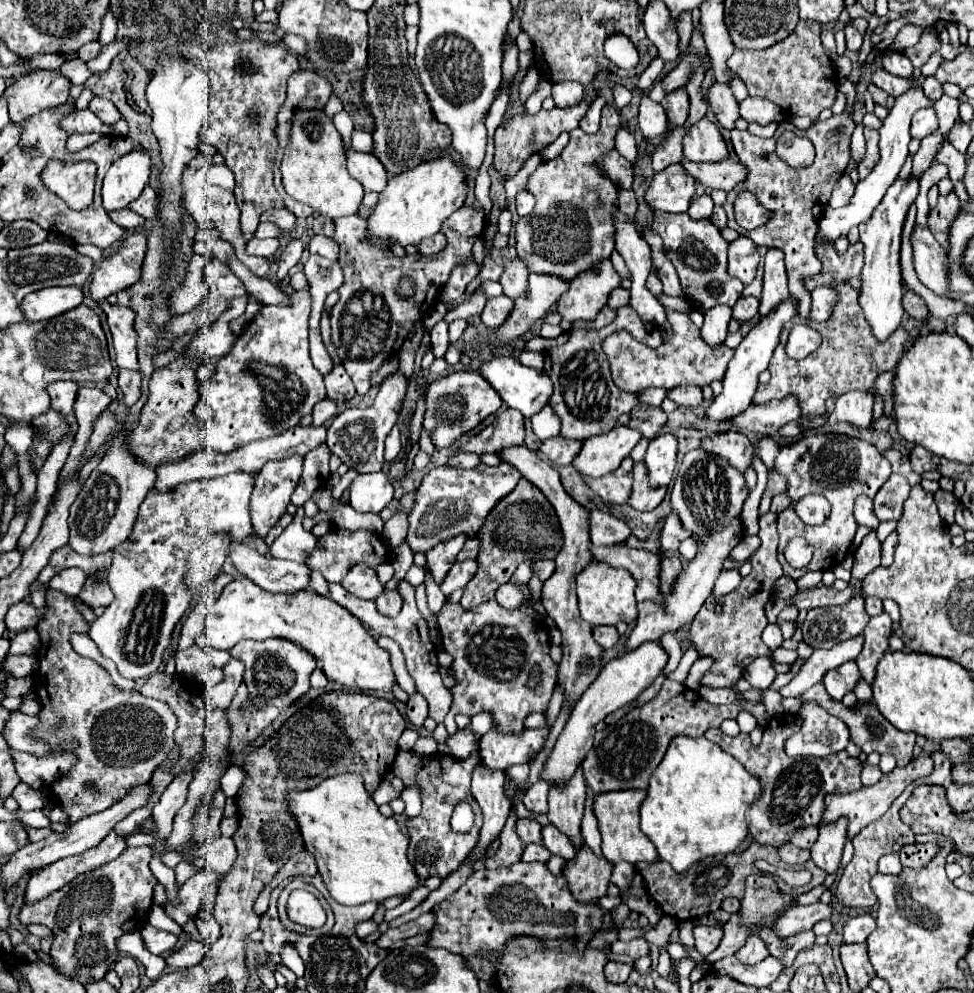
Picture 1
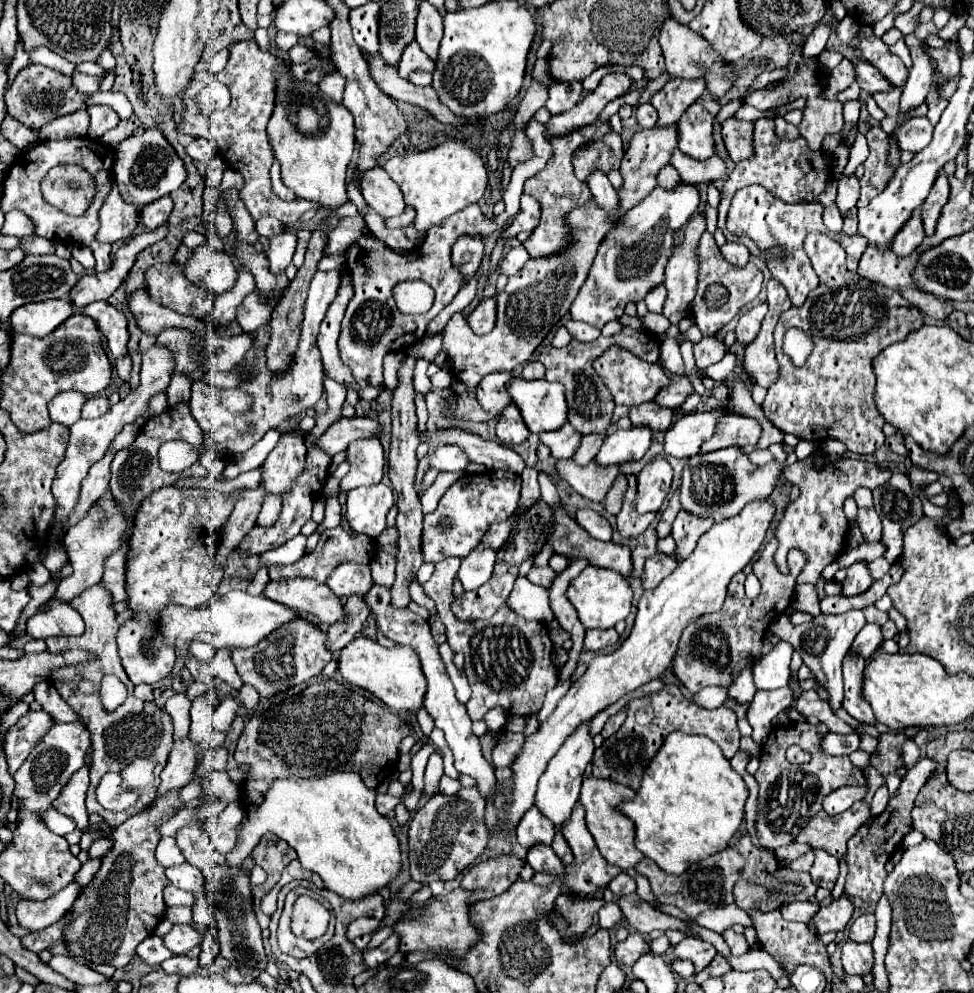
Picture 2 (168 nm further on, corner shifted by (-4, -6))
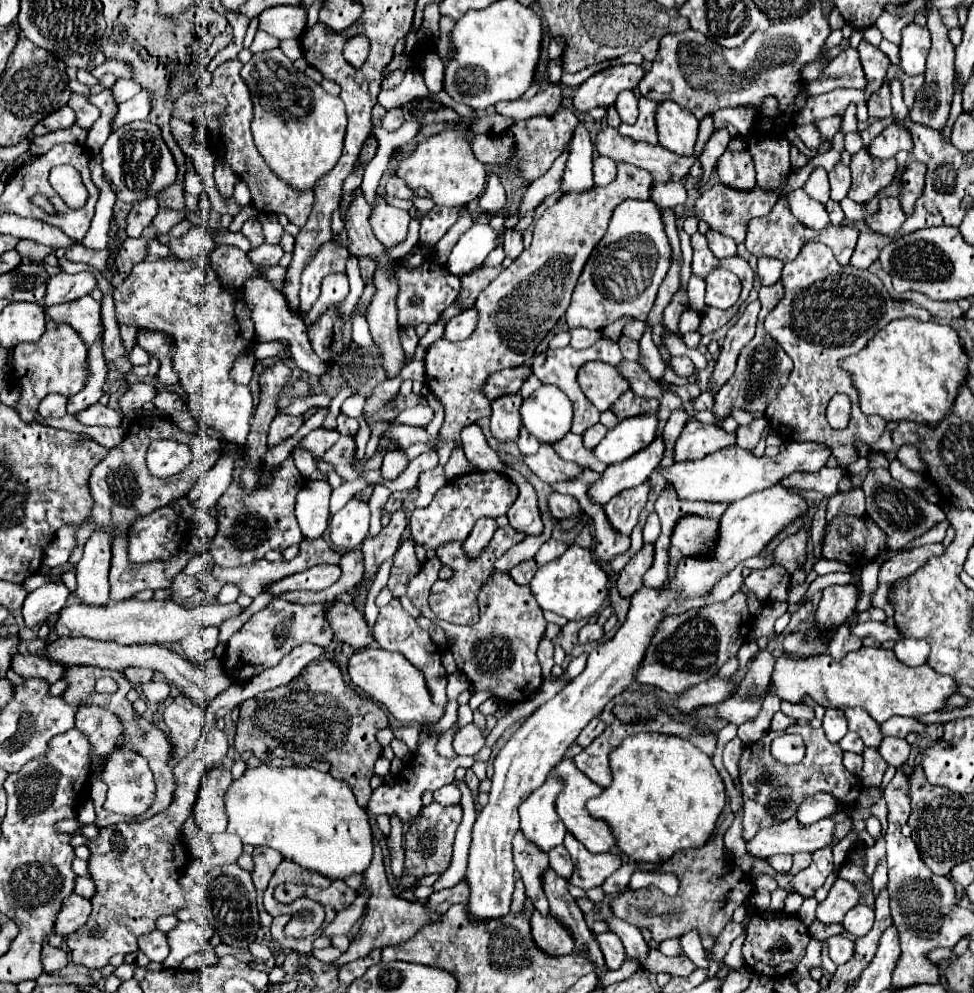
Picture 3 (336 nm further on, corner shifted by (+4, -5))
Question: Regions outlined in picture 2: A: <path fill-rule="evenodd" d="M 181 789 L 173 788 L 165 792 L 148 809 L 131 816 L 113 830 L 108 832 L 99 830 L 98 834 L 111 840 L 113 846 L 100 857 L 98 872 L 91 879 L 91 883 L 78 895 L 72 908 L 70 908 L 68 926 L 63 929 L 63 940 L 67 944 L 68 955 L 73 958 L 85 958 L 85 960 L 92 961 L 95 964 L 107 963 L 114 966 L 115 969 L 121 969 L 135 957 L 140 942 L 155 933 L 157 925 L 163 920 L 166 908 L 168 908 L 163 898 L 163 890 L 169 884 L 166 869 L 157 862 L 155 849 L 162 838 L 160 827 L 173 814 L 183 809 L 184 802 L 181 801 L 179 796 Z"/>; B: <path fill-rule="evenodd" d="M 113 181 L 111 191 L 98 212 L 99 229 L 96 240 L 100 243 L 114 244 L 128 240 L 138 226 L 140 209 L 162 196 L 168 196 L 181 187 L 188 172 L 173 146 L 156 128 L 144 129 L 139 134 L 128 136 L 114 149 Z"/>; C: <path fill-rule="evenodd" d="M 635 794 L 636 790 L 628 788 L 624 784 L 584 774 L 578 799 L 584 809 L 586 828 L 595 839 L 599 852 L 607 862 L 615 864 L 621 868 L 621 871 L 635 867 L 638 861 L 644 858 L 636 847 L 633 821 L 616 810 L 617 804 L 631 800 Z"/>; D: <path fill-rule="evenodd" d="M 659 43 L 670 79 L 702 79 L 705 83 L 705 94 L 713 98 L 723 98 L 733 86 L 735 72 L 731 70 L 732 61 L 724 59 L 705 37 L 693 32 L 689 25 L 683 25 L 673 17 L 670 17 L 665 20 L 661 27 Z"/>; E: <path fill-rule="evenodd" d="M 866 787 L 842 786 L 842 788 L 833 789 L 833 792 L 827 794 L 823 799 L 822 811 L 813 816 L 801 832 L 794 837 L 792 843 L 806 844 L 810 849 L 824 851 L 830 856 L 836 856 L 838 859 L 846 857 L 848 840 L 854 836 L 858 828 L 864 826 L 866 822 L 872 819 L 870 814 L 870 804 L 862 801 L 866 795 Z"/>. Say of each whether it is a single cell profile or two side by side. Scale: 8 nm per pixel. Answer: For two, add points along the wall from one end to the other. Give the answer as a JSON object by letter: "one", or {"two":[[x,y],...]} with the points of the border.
{"A":"one","B":{"two":[[113,180],[121,197],[139,209]]},"C":"one","D":"one","E":{"two":[[861,801],[857,801],[835,815],[828,815],[822,811]]}}

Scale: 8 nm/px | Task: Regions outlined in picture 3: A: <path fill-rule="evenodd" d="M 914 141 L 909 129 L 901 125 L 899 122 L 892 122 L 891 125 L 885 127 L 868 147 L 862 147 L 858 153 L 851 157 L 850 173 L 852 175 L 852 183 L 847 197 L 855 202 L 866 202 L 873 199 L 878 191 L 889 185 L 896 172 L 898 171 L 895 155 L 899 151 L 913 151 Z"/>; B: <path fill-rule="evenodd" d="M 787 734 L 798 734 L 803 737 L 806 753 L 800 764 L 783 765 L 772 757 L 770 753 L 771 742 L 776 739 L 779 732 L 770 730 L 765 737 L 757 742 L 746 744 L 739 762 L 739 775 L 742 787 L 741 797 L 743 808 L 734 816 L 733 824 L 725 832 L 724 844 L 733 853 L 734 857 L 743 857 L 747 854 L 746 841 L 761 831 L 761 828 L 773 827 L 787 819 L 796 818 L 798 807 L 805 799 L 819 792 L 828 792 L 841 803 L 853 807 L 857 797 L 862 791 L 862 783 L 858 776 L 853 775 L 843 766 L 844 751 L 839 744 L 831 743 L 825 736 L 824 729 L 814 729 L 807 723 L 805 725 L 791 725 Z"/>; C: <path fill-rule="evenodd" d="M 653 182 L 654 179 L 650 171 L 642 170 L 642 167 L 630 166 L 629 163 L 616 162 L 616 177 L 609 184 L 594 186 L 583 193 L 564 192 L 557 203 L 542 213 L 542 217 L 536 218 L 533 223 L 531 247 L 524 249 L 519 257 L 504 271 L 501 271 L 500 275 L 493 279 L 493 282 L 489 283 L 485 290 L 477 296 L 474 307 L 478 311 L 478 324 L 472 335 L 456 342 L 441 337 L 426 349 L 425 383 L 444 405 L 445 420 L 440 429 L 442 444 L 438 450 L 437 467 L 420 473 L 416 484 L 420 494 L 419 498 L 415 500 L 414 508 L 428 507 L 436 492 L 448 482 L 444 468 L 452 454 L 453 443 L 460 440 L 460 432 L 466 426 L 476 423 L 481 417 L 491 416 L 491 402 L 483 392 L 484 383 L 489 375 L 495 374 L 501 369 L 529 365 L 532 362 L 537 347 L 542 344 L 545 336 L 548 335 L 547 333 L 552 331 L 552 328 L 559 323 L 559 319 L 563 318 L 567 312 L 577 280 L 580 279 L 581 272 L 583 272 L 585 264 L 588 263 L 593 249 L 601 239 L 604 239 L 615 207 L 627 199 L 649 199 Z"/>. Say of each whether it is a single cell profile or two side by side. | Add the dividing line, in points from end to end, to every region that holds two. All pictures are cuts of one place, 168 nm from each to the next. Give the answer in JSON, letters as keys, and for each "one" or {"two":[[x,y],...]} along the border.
{"A":{"two":[[868,147],[868,152],[874,157],[893,158]]},"B":{"two":[[743,808],[741,837],[745,842]]},"C":"one"}

